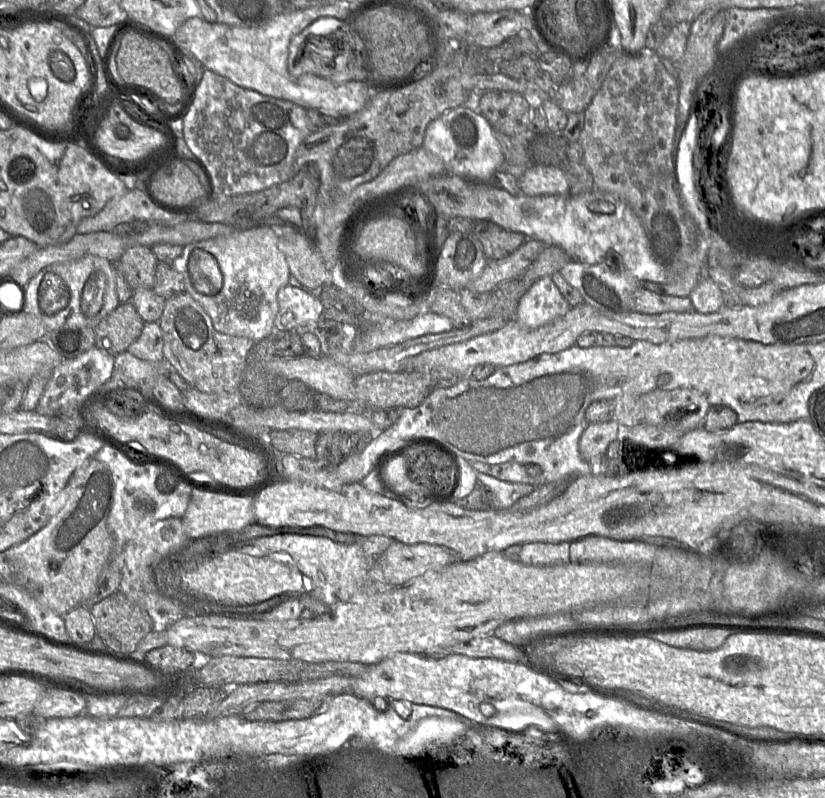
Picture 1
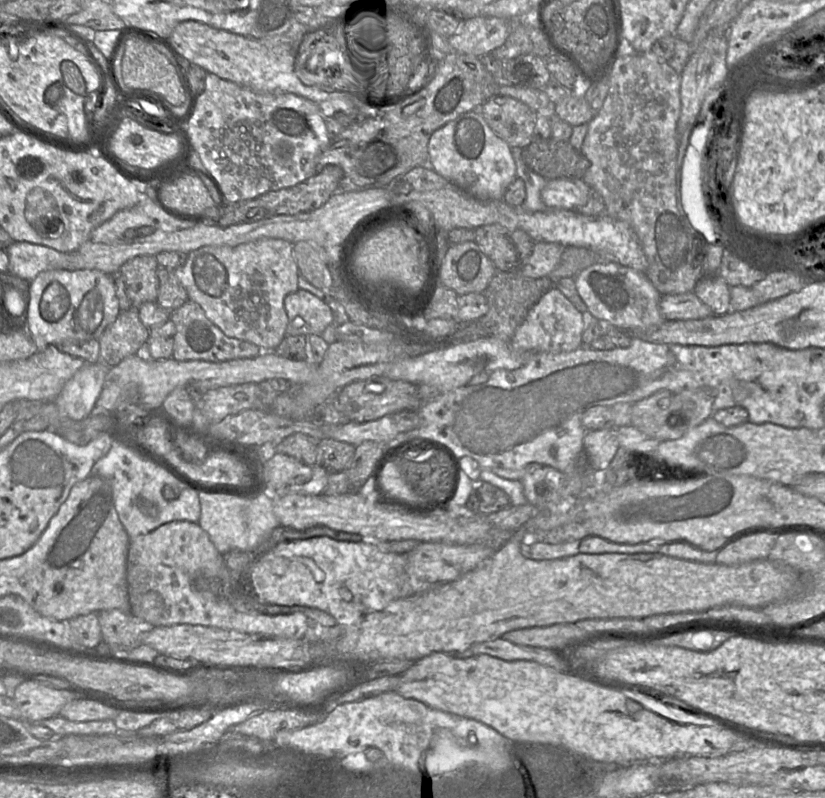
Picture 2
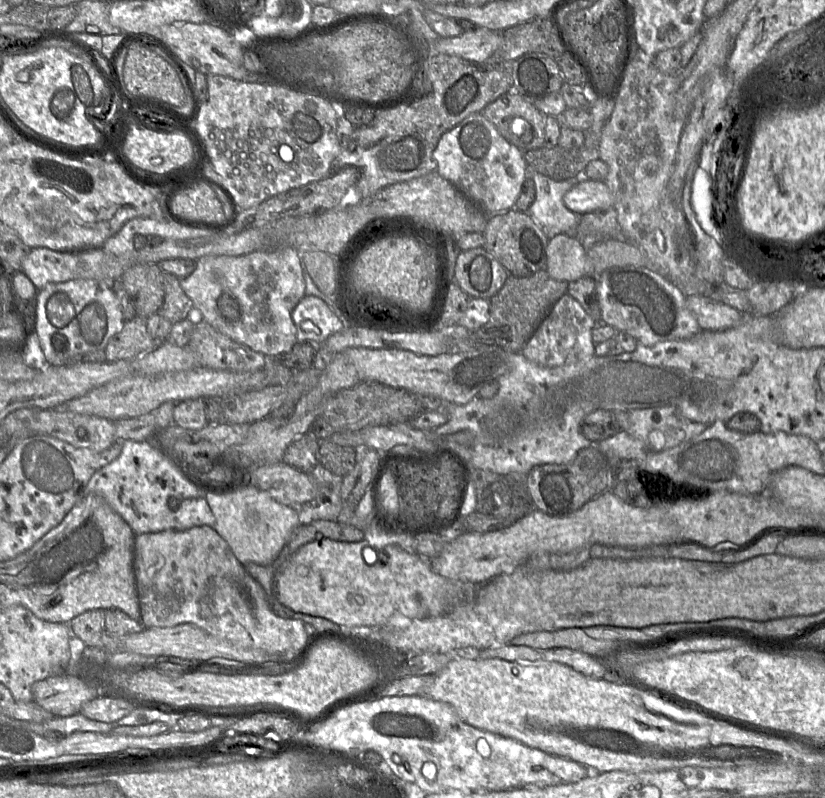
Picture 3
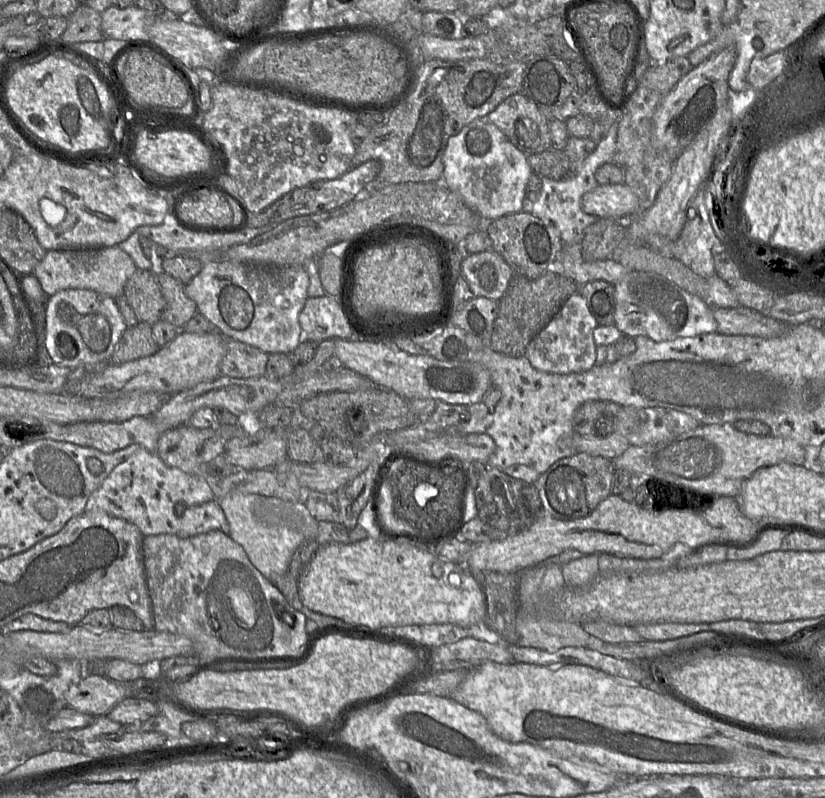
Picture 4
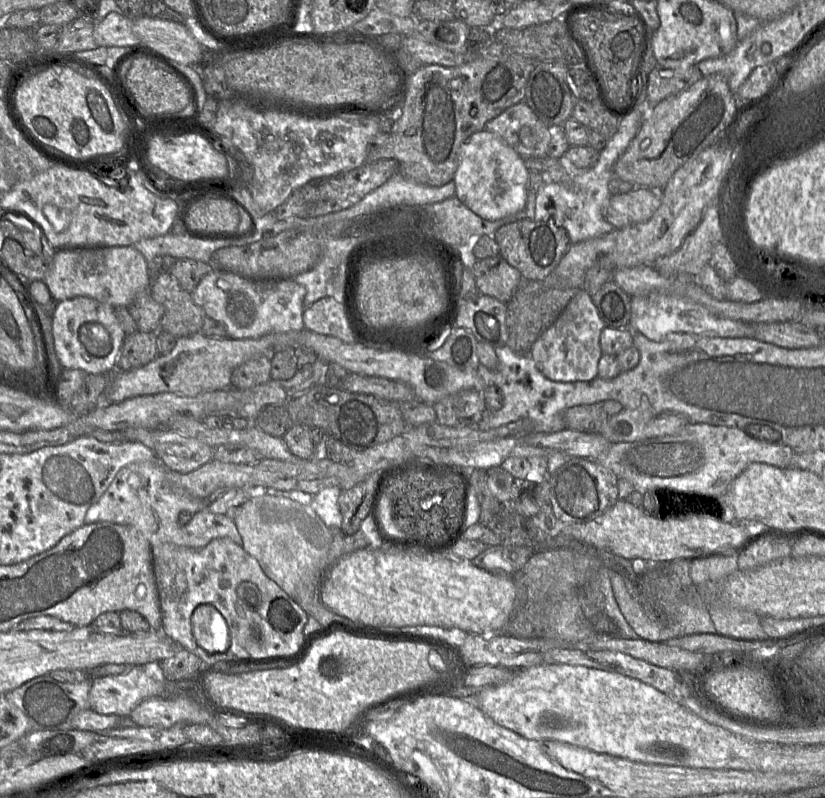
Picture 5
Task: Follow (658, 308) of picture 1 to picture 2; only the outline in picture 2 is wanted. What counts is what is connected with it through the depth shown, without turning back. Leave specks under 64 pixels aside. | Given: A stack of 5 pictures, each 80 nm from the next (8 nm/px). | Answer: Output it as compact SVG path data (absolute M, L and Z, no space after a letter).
M695 293L662 296L659 310L666 321L697 320L713 315L710 307L703 303Z

